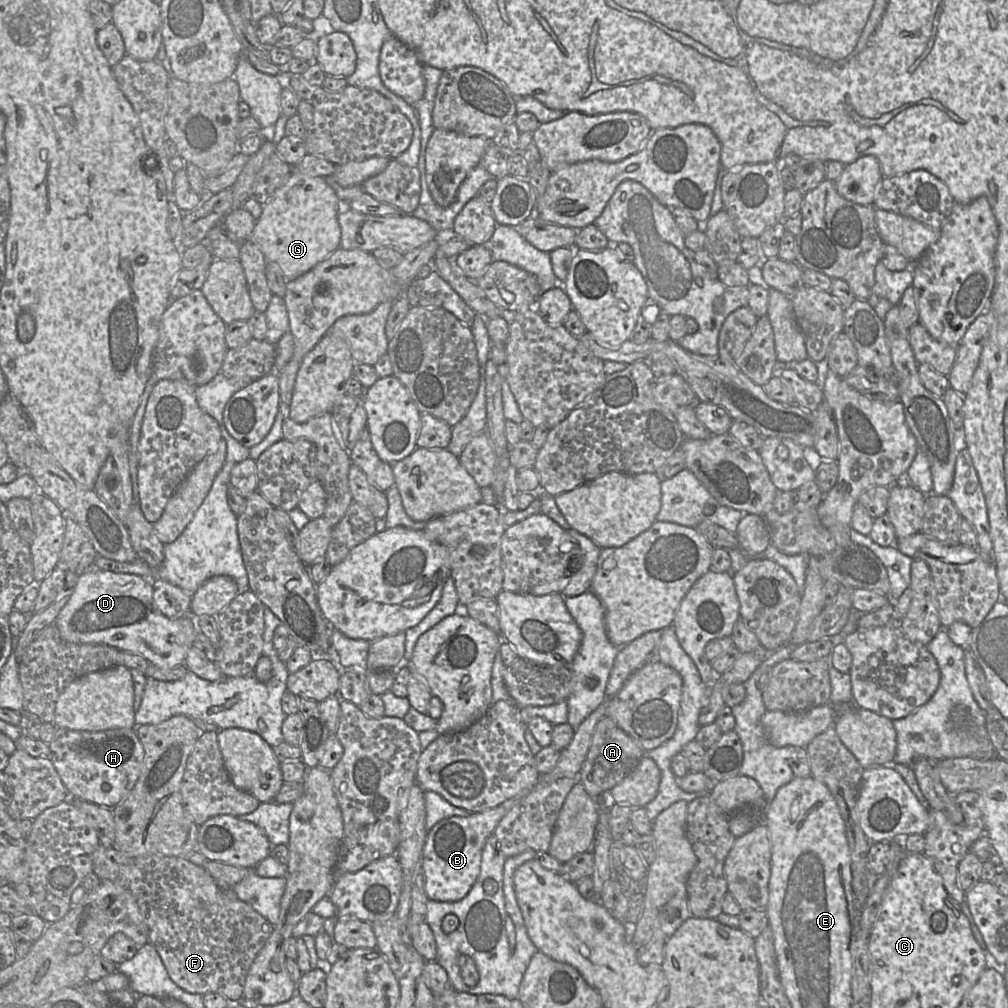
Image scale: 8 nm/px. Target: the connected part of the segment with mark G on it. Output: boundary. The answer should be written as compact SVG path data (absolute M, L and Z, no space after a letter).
M291 173L286 183L263 204L251 237L267 262L276 262L287 281L303 275L341 246L338 214L343 209L334 189L324 177Z

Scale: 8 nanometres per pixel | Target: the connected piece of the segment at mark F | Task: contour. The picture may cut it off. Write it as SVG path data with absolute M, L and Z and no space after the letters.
M100 844L93 854L93 873L101 880L108 880L125 888L134 896L140 913L149 929L149 943L151 943L157 950L170 978L175 984L189 993L197 993L201 995L206 993L219 993L226 997L231 1003L238 1003L242 1000L248 971L274 930L274 926L266 918L255 911L252 906L238 899L232 889L222 890L204 867L194 865L182 857L163 855L130 857L114 848L107 848Z

